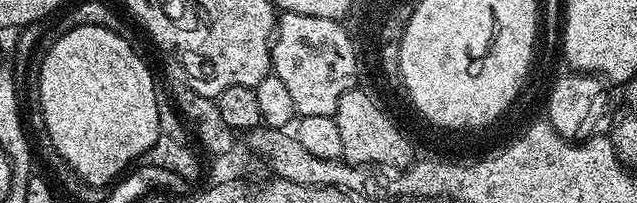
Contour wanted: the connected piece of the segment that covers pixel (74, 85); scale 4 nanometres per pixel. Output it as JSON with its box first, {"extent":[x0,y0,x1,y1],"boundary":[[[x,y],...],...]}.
{"extent":[37,27,162,187],"boundary":[[[108,27],[73,28],[56,40],[39,68],[37,88],[42,106],[41,125],[46,125],[46,134],[55,152],[67,162],[62,161],[69,173],[74,173],[79,183],[87,187],[109,187],[127,169],[125,166],[129,162],[137,163],[142,153],[152,148],[160,137],[158,125],[162,122],[162,114],[158,111],[154,74],[134,51],[133,44],[120,34],[117,29]]]}

